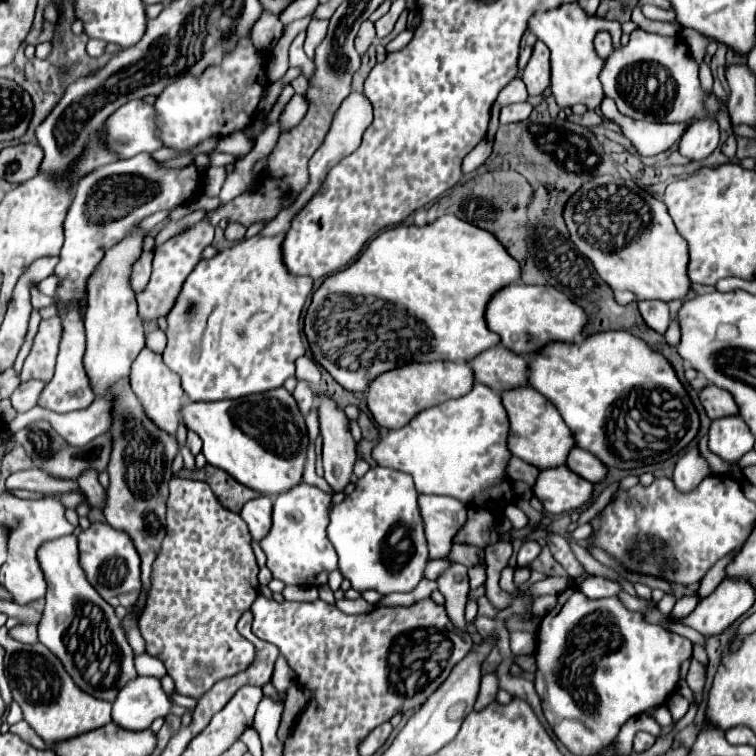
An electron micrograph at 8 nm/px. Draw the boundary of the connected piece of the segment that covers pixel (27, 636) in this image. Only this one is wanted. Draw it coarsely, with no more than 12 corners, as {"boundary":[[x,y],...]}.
{"boundary":[[15,626],[9,630],[13,640],[35,644],[35,626]]}

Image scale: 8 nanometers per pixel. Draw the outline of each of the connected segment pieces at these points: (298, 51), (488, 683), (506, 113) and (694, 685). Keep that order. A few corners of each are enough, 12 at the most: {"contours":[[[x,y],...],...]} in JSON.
{"contours":[[[306,31],[293,40],[289,64],[301,66],[303,76],[311,76],[313,64],[303,52]],[[485,674],[481,680],[475,710],[495,700],[497,678]],[[529,102],[501,108],[501,124],[527,120],[533,106]],[[691,658],[687,680],[695,700],[701,700],[705,666]]]}

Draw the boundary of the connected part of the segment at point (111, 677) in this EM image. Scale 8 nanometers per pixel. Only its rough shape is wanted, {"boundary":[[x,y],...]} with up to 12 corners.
{"boundary":[[77,538],[43,542],[39,642],[83,692],[113,702],[137,676]]}

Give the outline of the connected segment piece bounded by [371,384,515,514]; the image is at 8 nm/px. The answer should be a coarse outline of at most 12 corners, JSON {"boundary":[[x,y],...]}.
{"boundary":[[469,394],[389,430],[371,456],[417,492],[501,514],[509,418]]}

